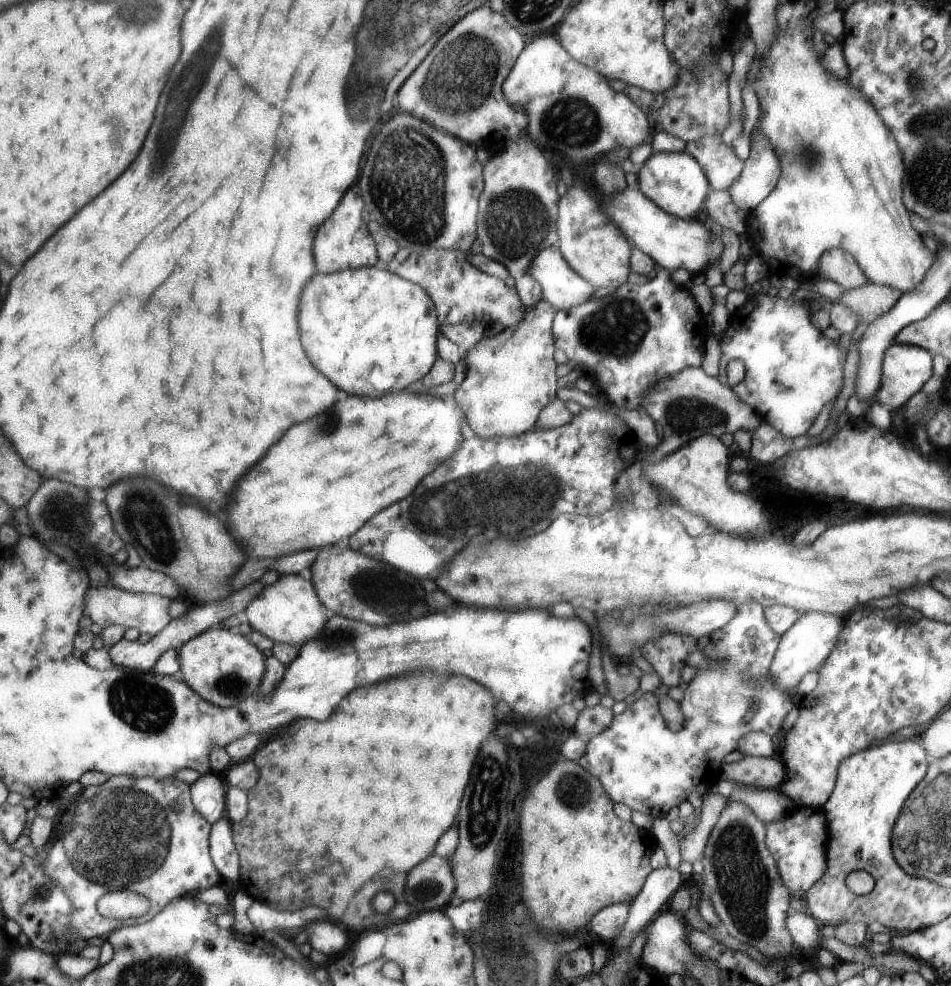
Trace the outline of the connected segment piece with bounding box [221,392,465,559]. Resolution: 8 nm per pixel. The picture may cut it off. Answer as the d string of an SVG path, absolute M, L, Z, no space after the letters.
M391 392L383 398L348 396L344 401L337 401L309 422L293 426L293 430L269 450L267 458L261 458L261 462L249 470L237 488L231 508L221 512L228 530L233 530L231 535L245 550L247 559L255 550L259 558L278 559L299 550L337 545L361 530L377 512L411 494L425 474L456 452L463 442L459 431L463 417L463 410L456 404L451 406L428 394Z

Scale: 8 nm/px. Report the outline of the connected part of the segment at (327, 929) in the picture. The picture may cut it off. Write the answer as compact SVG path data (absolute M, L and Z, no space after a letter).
M319 920L319 922L311 922L304 928L309 933L309 943L312 948L324 953L327 957L337 957L339 952L343 952L349 946L349 936L345 934L345 930L341 930L341 924L337 926L333 922Z

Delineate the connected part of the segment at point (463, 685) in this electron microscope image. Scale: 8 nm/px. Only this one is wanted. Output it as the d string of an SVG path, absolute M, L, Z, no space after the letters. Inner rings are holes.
M405 674L403 678L391 678L385 682L377 682L373 686L363 686L353 690L341 706L333 712L333 718L325 722L317 720L297 719L295 724L281 736L266 738L265 748L261 747L253 756L255 764L261 766L261 780L247 791L250 803L249 814L243 822L232 822L233 836L240 854L241 880L239 886L245 889L257 901L263 901L278 911L295 912L305 906L321 906L329 910L333 918L339 918L343 924L347 924L353 930L369 930L385 928L378 924L402 921L409 918L416 910L407 902L403 892L403 882L407 870L419 864L427 858L437 842L437 838L453 824L457 814L457 804L461 798L461 792L469 780L469 772L473 766L473 760L477 756L479 744L493 732L493 698L489 690L485 690L481 684L465 678L465 676L447 676L447 674ZM379 892L393 892L395 904L389 914L379 914L373 908L373 898Z

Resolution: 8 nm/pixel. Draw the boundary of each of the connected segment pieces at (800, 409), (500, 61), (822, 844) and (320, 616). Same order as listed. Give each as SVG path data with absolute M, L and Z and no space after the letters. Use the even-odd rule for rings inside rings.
M755 292L729 316L724 335L718 342L720 357L716 378L727 385L727 377L725 377L727 362L733 358L742 360L743 379L729 388L741 402L760 415L762 421L769 423L784 437L805 435L817 416L828 410L842 386L845 352L840 350L838 340L827 339L822 331L811 324L810 316L813 312L809 300L795 302L791 297L781 299L778 295L770 296Z
M487 4L469 11L437 39L417 68L401 83L395 94L397 111L425 118L463 142L481 140L485 147L502 146L507 139L526 134L528 122L524 110L510 103L503 91L503 82L525 46L521 35Z
M796 806L795 810L789 810L791 814L774 823L766 823L767 846L776 859L777 870L783 878L785 886L793 896L803 898L805 892L815 884L823 874L827 864L827 822L823 811L815 808L809 812L809 807Z
M284 574L270 585L244 610L254 630L264 634L274 643L304 645L318 637L321 629L335 615L320 599L316 586L298 574Z

